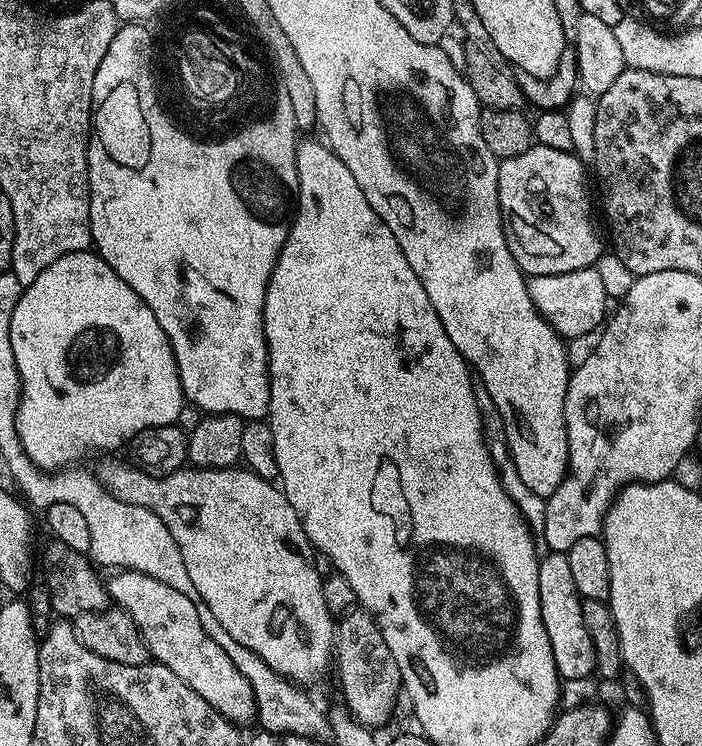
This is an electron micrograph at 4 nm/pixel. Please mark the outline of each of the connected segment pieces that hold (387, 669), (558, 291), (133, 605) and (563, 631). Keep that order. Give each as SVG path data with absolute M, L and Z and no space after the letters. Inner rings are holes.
M355 607L336 624L334 672L340 675L340 692L349 713L366 729L379 730L388 720L403 684L398 662L390 654L390 646L382 638L375 616L362 607Z
M596 267L570 270L566 274L528 276L527 282L528 293L537 310L559 331L565 341L576 342L588 338L592 331L595 333L605 323L610 298L602 286L602 278Z
M120 570L109 576L112 576L107 577L106 580L109 601L114 602L115 607L123 608L129 618L138 626L151 659L157 664L174 670L174 674L178 674L178 678L182 678L182 682L186 682L186 686L190 686L190 690L194 690L194 694L206 698L206 702L210 702L210 706L214 706L214 710L218 710L218 714L222 714L233 724L245 726L244 724L253 723L256 720L254 690L250 686L250 682L246 682L242 670L238 670L238 666L234 666L234 662L230 662L230 658L226 658L226 650L222 650L222 646L218 646L218 642L214 642L214 638L210 638L210 634L206 634L202 622L198 622L198 610L194 606L194 602L190 602L190 598L186 598L186 594L178 594L178 590L174 590L174 586L166 586L166 582L158 582L158 578L150 578L150 574Z
M548 552L541 555L539 561L538 598L556 669L561 681L584 680L596 672L596 651L590 638L590 630L586 630L584 606L582 598L578 595L578 586L574 586L570 562L567 555L562 552Z

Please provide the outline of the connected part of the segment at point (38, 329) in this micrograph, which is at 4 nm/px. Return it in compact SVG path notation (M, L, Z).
M95 251L71 252L58 262L46 266L34 282L30 282L21 291L18 298L18 306L14 306L14 314L10 320L10 340L14 346L14 362L18 362L18 374L20 375L20 405L16 411L16 433L24 447L24 453L32 459L37 468L51 474L57 470L63 470L69 466L76 466L87 452L104 452L100 454L112 454L115 448L125 447L126 442L130 442L142 430L153 428L154 426L166 426L177 423L186 409L182 382L178 374L178 366L174 358L174 350L168 341L166 330L158 326L158 318L154 318L154 310L146 306L114 270Z

